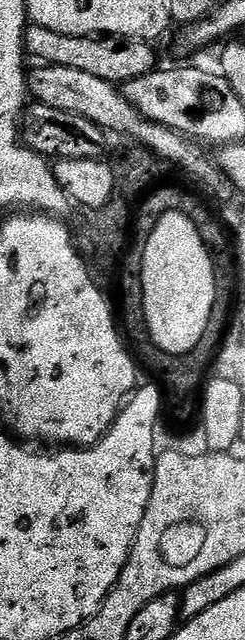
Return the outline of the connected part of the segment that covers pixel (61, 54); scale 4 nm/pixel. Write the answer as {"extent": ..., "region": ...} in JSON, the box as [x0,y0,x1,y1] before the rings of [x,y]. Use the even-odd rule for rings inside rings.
{"extent":[25,22,158,85],"region":[[[30,22],[25,28],[25,54],[33,55],[42,64],[50,67],[80,69],[82,73],[91,73],[91,77],[103,77],[103,81],[114,85],[124,85],[135,77],[143,77],[158,70],[154,44],[144,39],[126,39],[116,35],[94,37],[91,35],[68,35],[55,33],[55,29],[43,29],[43,25]]]}

